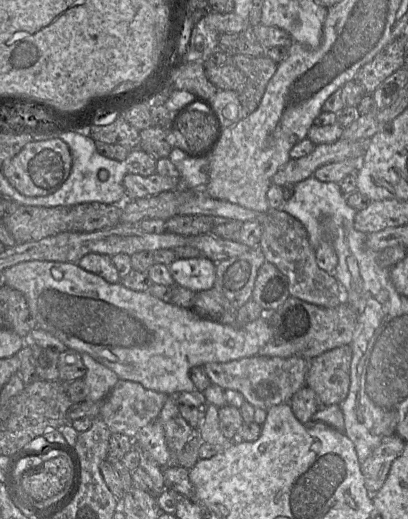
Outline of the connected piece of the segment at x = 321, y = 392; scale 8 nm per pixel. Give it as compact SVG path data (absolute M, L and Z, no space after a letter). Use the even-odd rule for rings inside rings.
M344 345L309 361L305 385L314 391L321 407L340 405L348 395L352 349Z

